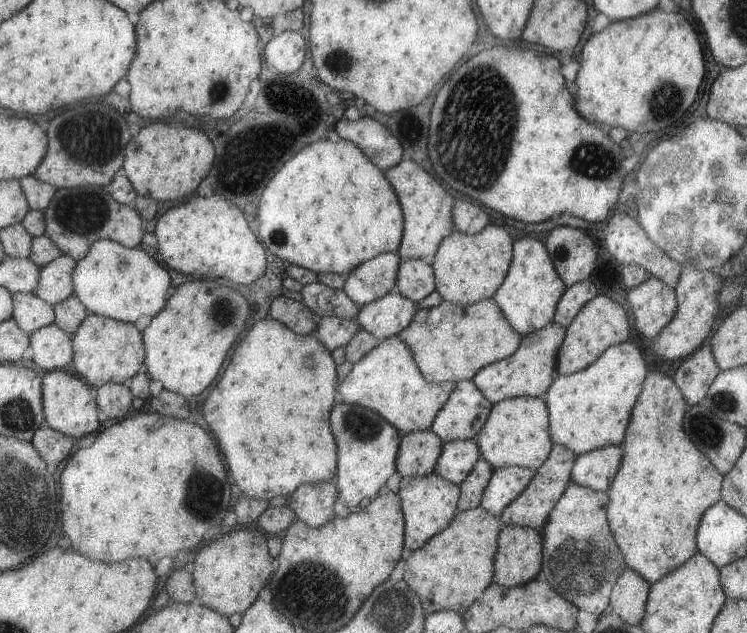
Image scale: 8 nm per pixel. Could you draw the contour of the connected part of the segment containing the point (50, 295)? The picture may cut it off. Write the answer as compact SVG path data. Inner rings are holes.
M61 255L44 267L41 267L41 278L36 293L52 305L63 302L75 294L74 272L78 261L71 255Z

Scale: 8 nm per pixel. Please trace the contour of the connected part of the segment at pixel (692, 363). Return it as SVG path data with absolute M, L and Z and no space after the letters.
M703 344L694 353L683 359L673 372L672 379L679 387L687 406L703 403L707 389L719 374L709 344Z

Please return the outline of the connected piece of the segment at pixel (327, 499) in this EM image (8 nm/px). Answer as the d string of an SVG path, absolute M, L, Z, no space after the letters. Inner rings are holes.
M335 480L303 483L288 496L287 504L299 519L319 528L336 517L337 498L340 498L340 490Z

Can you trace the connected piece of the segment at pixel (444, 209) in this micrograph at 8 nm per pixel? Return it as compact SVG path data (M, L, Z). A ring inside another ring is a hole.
M404 160L401 164L386 172L387 178L395 186L404 210L404 239L399 254L404 261L409 259L431 260L443 238L451 234L454 222L451 222L453 198L435 182L435 178L417 162Z

